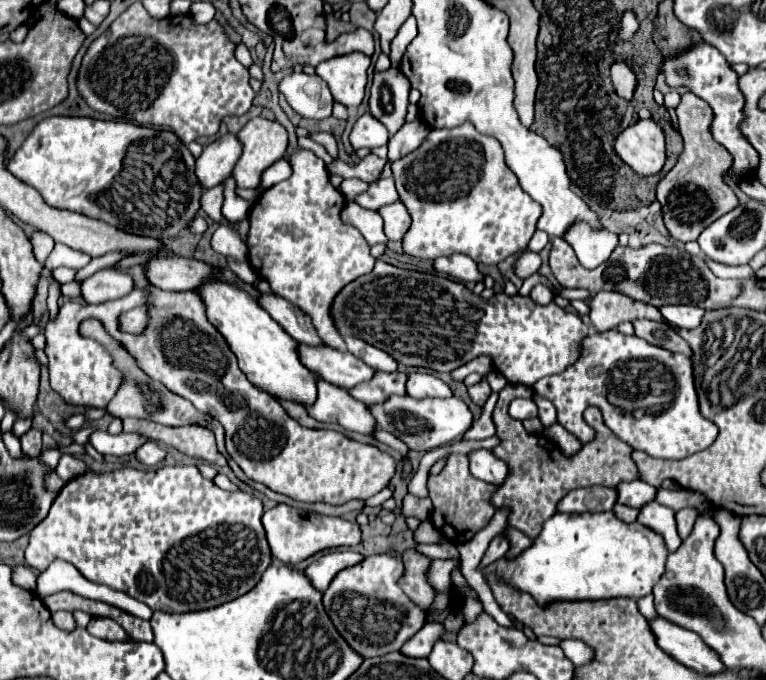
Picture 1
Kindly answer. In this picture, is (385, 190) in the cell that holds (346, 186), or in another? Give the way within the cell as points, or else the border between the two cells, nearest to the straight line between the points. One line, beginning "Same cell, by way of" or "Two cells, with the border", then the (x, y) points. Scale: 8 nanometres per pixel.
Two cells, with the border (352, 199), (353, 197), (358, 196), (358, 194), (366, 192), (366, 190), (369, 188), (369, 185)

